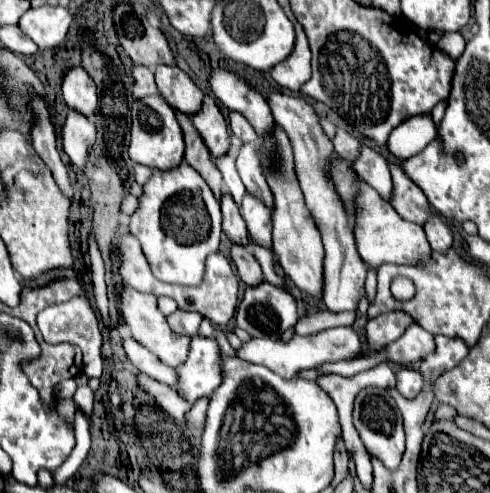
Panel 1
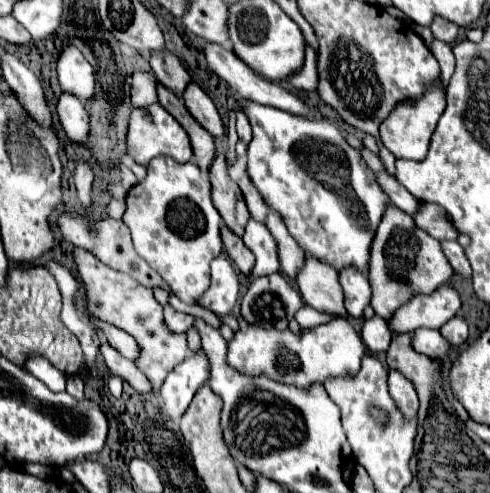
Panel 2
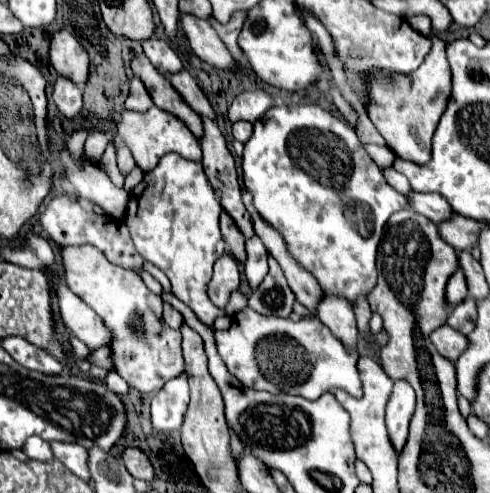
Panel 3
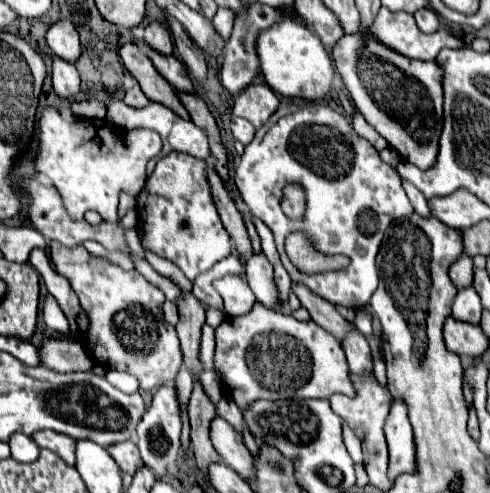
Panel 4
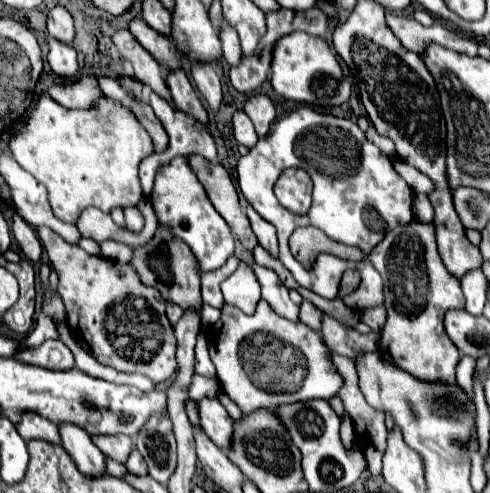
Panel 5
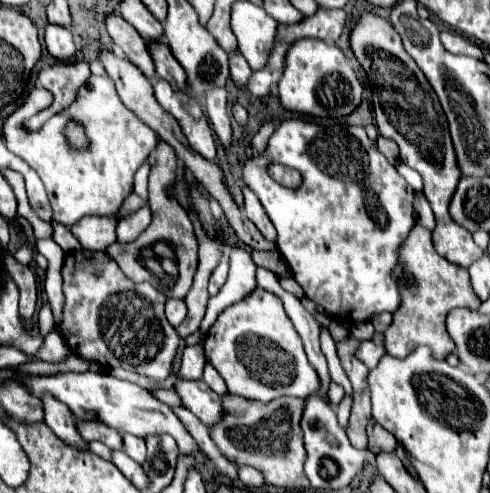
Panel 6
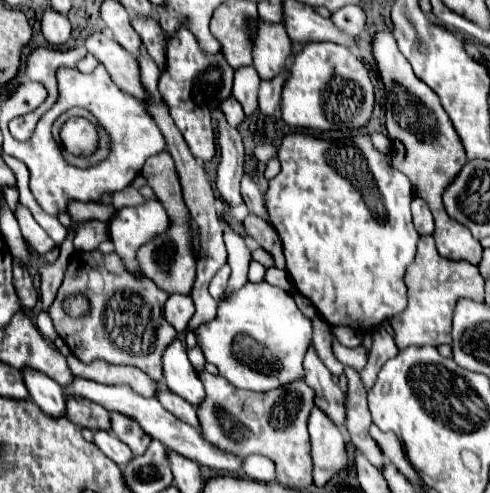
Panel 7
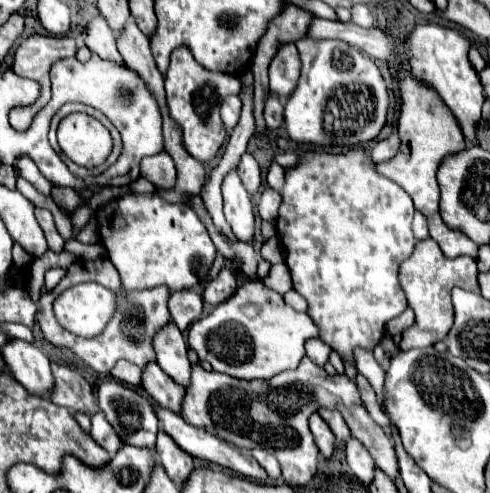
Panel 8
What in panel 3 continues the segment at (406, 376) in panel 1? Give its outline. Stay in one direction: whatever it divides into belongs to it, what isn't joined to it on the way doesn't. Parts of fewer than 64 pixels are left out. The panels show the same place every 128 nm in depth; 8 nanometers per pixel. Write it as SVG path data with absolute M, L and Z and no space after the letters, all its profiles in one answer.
M394 382L394 392L386 406L386 428L392 446L400 454L409 434L410 416L414 413L416 395L408 382Z

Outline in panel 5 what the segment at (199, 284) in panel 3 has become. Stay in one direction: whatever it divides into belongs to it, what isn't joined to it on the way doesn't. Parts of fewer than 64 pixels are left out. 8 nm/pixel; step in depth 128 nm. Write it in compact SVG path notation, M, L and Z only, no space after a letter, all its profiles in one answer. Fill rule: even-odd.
M178 156L168 166L158 170L150 200L158 216L158 224L170 226L174 236L184 240L192 248L192 252L200 262L202 272L220 268L224 260L234 252L234 236L230 232L230 226L224 222L224 218L216 212L216 208L208 200L202 184L188 166L186 156ZM204 330L200 332L198 336L198 342L196 342L196 374L200 376L208 376L208 378L216 378L216 368L208 356L208 346L206 346L206 336L204 336Z

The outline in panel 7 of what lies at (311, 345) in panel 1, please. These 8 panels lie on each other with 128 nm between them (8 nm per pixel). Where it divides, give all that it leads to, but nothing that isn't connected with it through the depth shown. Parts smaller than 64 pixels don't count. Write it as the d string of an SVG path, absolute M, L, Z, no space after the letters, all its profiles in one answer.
M248 282L240 290L236 290L232 296L226 300L220 300L218 304L218 314L214 320L204 322L194 330L196 340L200 350L204 352L206 362L212 362L218 372L232 382L236 388L246 388L246 390L260 390L268 392L280 384L288 384L292 380L300 380L304 376L302 370L302 360L306 356L306 350L312 342L312 320L308 320L298 306L294 304L292 296L278 288L270 286L266 282Z

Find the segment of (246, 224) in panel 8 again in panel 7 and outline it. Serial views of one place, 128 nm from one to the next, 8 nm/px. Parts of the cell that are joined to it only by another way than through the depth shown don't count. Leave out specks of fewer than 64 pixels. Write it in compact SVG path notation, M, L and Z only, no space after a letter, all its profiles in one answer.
M224 118L218 120L218 144L220 144L220 164L216 188L228 208L238 208L242 204L240 178L244 174L244 146L236 128L228 126Z

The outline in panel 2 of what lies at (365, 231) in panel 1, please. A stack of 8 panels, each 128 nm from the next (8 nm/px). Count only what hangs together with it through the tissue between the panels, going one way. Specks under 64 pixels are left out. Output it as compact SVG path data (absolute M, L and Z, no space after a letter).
M390 204L376 230L370 252L368 280L372 286L370 306L374 312L384 320L390 320L392 314L400 306L408 304L416 294L432 294L442 284L450 282L452 276L454 270L442 252L442 244L428 236L428 232L420 230L410 214L404 214L400 208Z

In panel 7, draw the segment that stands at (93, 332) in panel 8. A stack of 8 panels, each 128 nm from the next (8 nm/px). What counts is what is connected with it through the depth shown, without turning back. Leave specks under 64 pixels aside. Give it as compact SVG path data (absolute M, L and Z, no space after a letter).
M74 294L74 296L68 296L64 300L64 312L72 318L80 318L80 316L86 316L90 312L90 302L84 294Z

